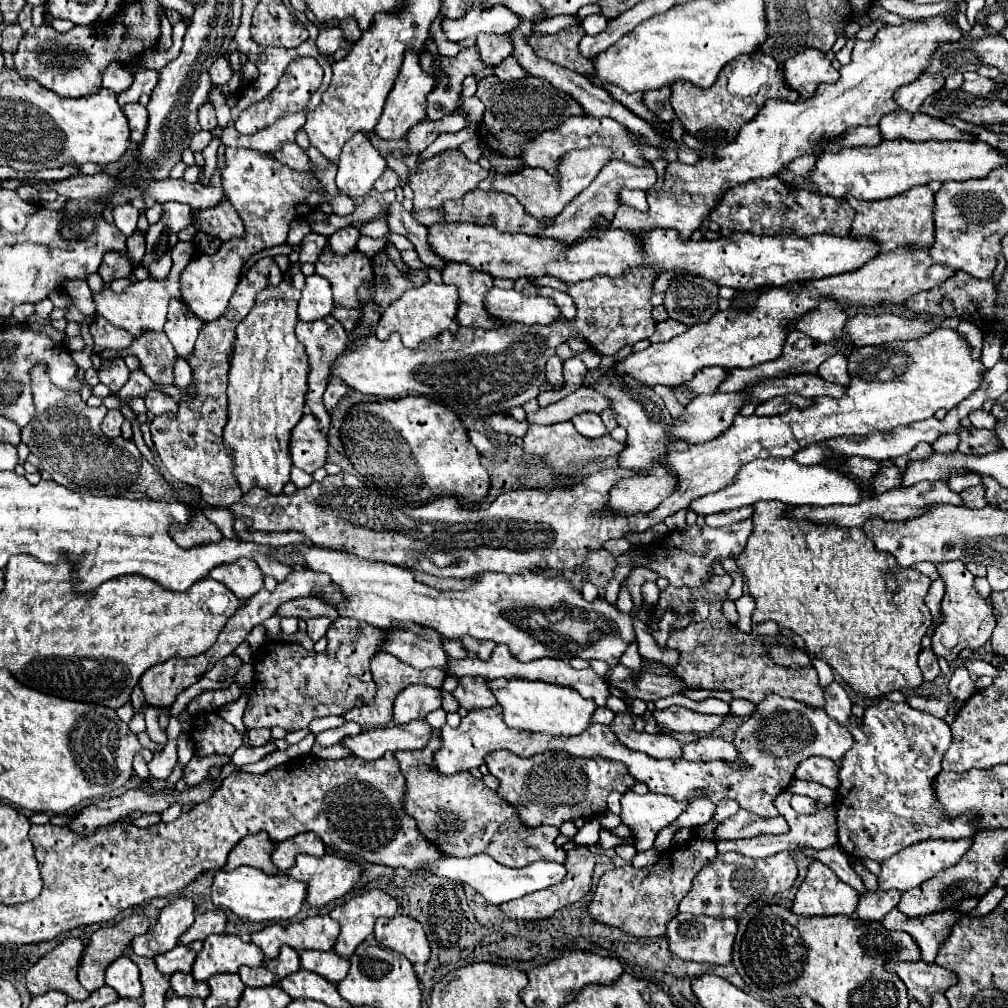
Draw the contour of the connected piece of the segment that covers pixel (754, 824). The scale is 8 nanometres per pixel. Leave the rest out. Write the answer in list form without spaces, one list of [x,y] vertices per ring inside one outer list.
[[[739,810],[735,816],[727,818],[715,828],[715,836],[711,840],[713,842],[737,840],[737,838],[751,838],[751,836],[761,836],[761,834],[775,836],[775,834],[785,834],[785,830],[787,830],[787,822],[783,816],[765,820],[747,810]]]

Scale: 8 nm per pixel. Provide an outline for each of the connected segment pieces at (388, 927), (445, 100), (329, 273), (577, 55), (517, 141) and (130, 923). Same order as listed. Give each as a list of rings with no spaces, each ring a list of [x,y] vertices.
[[[409,916],[379,918],[375,924],[375,938],[381,946],[403,954],[411,964],[425,964],[431,956],[429,940],[423,926]]]
[[[465,48],[455,58],[445,58],[441,54],[433,58],[433,54],[425,50],[419,56],[419,64],[427,74],[437,80],[435,88],[427,96],[429,120],[441,120],[443,116],[455,112],[459,108],[463,80],[473,72],[485,70],[485,64],[479,60],[477,48]]]
[[[325,246],[323,254],[315,262],[315,268],[319,276],[331,282],[335,306],[361,308],[357,302],[357,286],[361,286],[365,280],[371,280],[373,276],[371,262],[363,252],[351,250],[349,254],[339,256],[329,246]]]
[[[573,24],[551,36],[531,36],[529,44],[541,58],[553,64],[559,64],[563,68],[569,68],[573,72],[591,76],[593,58],[585,58],[581,52],[577,52],[577,46],[583,36],[585,36],[585,30],[579,24]]]
[[[485,74],[479,80],[475,96],[485,104],[485,114],[481,124],[485,128],[479,130],[481,140],[493,138],[495,152],[505,158],[517,158],[523,154],[523,146],[537,138],[539,134],[557,128],[569,116],[583,116],[585,110],[573,102],[573,98],[565,92],[559,92],[555,86],[541,78],[525,76],[513,82],[501,82],[495,74]]]
[[[131,914],[117,922],[115,926],[103,926],[99,928],[81,958],[79,966],[79,982],[83,984],[85,990],[93,992],[101,988],[105,968],[123,956],[125,948],[131,944],[131,940],[139,934],[145,934],[149,930],[149,918],[145,914]]]

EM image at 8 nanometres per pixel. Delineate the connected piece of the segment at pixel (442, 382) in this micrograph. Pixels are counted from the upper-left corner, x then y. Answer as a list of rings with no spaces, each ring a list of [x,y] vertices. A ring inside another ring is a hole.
[[[639,266],[615,278],[599,274],[577,284],[567,284],[567,294],[577,306],[577,316],[573,320],[559,316],[549,326],[507,324],[493,330],[459,328],[455,334],[445,330],[419,348],[403,346],[399,334],[391,334],[385,342],[369,336],[363,342],[357,340],[353,350],[345,350],[335,360],[331,378],[341,378],[349,388],[373,394],[379,400],[425,396],[457,416],[487,418],[507,414],[511,408],[539,396],[547,360],[569,338],[583,338],[601,356],[611,356],[623,346],[647,340],[655,330],[651,294],[659,274],[653,268]]]

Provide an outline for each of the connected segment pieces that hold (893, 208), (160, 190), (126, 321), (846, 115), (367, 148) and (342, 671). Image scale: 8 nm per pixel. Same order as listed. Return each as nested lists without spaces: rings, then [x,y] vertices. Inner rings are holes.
[[[917,186],[911,188],[905,194],[899,194],[897,198],[887,198],[885,202],[865,202],[857,198],[845,200],[855,208],[855,226],[851,228],[851,236],[867,236],[881,244],[881,252],[895,250],[899,246],[931,246],[935,242],[933,232],[933,192],[929,186]]]
[[[215,170],[211,184],[189,184],[185,180],[165,180],[165,182],[153,182],[149,190],[145,190],[145,196],[153,196],[157,202],[181,202],[191,208],[209,208],[217,206],[223,198],[223,186],[221,186],[221,174]]]
[[[177,242],[171,248],[173,266],[165,280],[153,280],[153,278],[135,280],[127,286],[127,290],[119,292],[119,294],[113,292],[109,286],[105,286],[101,292],[93,292],[93,302],[95,302],[99,316],[103,316],[107,322],[111,322],[115,326],[125,328],[133,336],[139,336],[143,330],[163,330],[163,324],[167,320],[170,298],[180,296],[180,274],[189,264],[191,254],[193,254],[193,242]]]
[[[951,8],[933,18],[905,20],[899,26],[887,24],[872,41],[857,40],[851,62],[841,68],[841,78],[835,84],[821,84],[817,94],[809,100],[769,100],[767,106],[761,108],[761,114],[741,128],[735,142],[715,148],[713,158],[701,158],[693,166],[669,162],[665,168],[663,186],[647,190],[647,212],[621,206],[613,220],[595,218],[597,228],[585,232],[579,240],[583,242],[587,238],[595,238],[607,228],[627,230],[637,236],[655,228],[673,228],[679,232],[681,240],[689,240],[691,234],[701,228],[709,212],[721,202],[723,194],[731,188],[775,176],[791,160],[813,154],[817,142],[833,142],[857,126],[877,126],[885,114],[895,112],[895,90],[903,84],[911,84],[923,74],[939,44],[957,42],[961,38],[957,12],[957,8]]]
[[[357,132],[343,148],[337,168],[337,188],[347,196],[359,200],[373,190],[375,180],[387,168],[387,160],[373,148],[373,144]]]
[[[337,618],[327,634],[327,650],[325,652],[307,652],[295,642],[287,640],[269,640],[265,642],[253,658],[255,668],[255,690],[249,698],[249,704],[245,708],[243,722],[247,728],[273,728],[281,726],[287,732],[295,732],[301,728],[307,728],[313,718],[321,716],[343,716],[347,710],[355,706],[369,704],[375,694],[375,682],[371,678],[369,660],[373,654],[377,654],[377,644],[381,644],[385,638],[385,632],[373,626],[367,626],[357,620],[349,618]]]

